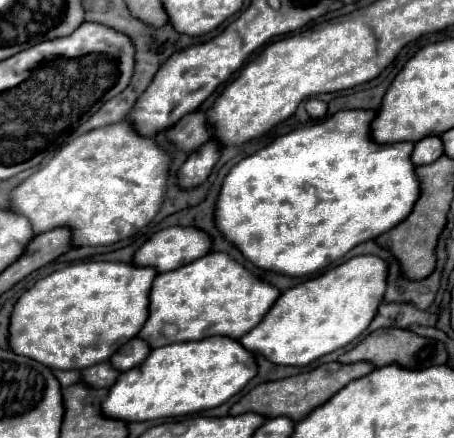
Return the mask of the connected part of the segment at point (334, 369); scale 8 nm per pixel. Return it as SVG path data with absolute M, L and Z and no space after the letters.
M325 363L319 365L313 371L307 373L299 373L281 381L271 381L271 383L261 383L257 387L253 387L247 395L243 395L231 409L231 415L241 415L241 413L257 413L261 417L289 417L293 421L301 421L303 417L307 417L315 407L319 407L321 403L325 403L327 399L331 399L339 389L343 389L347 383L351 383L353 379L359 379L367 373L373 371L371 363L351 363L351 365L341 365L341 363Z

